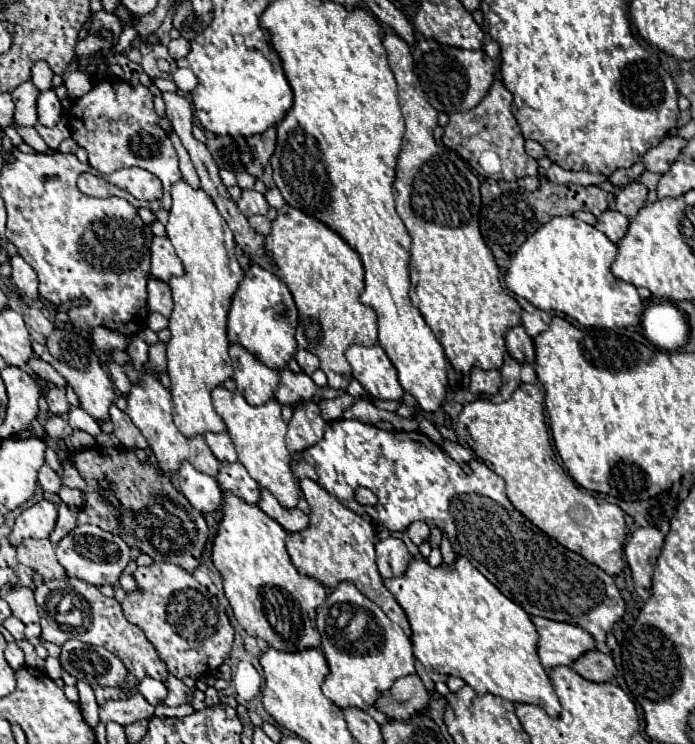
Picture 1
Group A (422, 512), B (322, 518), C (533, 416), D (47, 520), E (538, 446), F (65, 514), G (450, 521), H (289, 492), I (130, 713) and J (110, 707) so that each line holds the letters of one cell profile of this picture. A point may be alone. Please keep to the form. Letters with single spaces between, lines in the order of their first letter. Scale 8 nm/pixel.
A G
B
C E
D
F
H
I J

